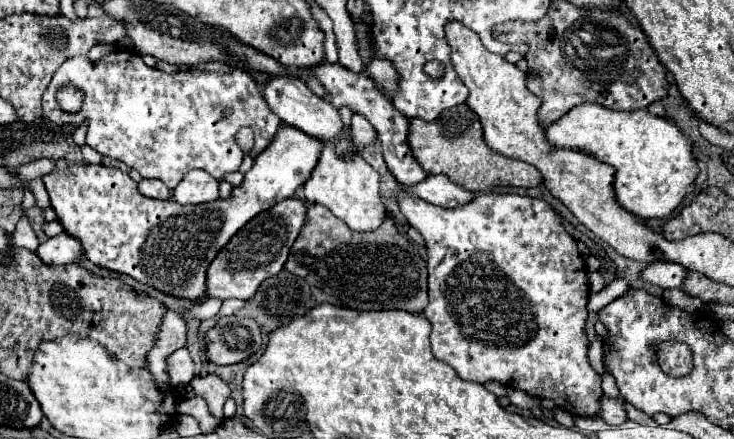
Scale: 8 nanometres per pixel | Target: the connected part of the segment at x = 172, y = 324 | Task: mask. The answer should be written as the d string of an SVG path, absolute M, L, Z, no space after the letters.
M164 312L160 328L154 336L154 344L146 358L146 366L150 368L150 372L154 372L154 380L158 380L160 388L166 388L166 390L170 388L164 358L170 352L186 346L186 338L188 338L186 320L182 316L178 316L176 312Z

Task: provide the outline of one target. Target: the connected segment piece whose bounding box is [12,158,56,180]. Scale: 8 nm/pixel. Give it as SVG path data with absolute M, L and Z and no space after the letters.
M42 158L42 160L30 162L30 164L22 166L22 168L14 168L12 172L16 172L18 176L24 176L24 180L34 180L34 178L42 178L44 174L48 174L54 168L56 168L56 160Z

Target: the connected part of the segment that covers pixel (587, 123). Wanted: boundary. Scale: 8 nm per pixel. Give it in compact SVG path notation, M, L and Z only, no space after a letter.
M582 104L566 112L558 122L552 122L546 128L546 140L556 148L570 148L578 152L592 154L596 160L614 168L614 196L622 208L630 214L648 220L648 218L668 218L686 196L686 188L694 182L698 174L692 148L688 146L686 136L672 124L668 118L652 116L646 110L634 112L616 112L596 104Z

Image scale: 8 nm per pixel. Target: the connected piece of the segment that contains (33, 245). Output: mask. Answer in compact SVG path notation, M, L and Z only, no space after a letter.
M22 216L22 220L18 222L18 228L10 234L10 244L12 246L22 246L22 248L28 248L28 250L36 250L38 248L38 238L32 230L32 226L28 224L28 220Z

